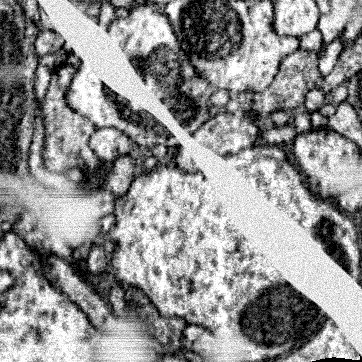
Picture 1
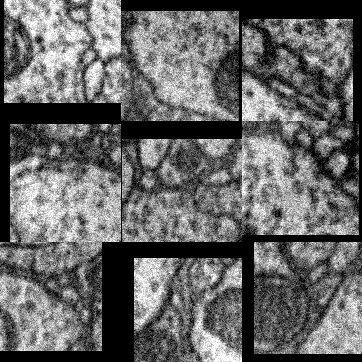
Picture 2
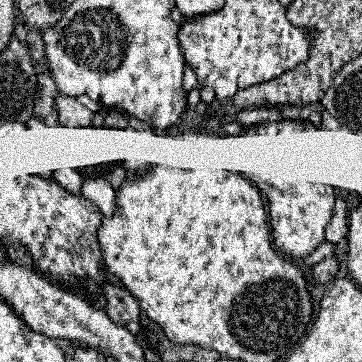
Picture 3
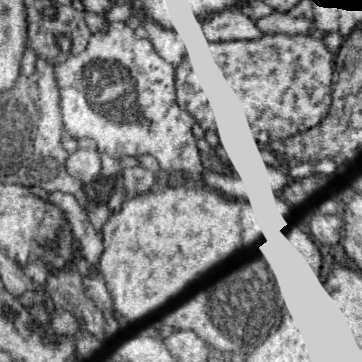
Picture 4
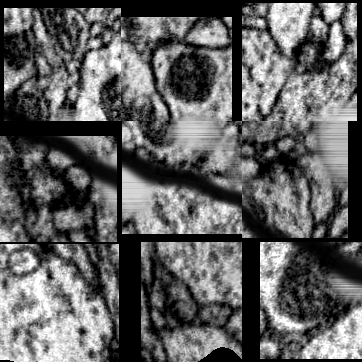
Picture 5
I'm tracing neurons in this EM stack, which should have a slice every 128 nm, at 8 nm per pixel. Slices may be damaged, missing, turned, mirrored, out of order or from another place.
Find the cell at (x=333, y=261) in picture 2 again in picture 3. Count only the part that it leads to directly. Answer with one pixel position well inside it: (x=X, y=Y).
(x=339, y=228)

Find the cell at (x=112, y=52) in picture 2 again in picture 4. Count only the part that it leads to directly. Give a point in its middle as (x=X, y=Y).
(x=231, y=24)

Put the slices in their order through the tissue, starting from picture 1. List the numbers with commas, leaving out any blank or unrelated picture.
1, 5, 4, 3, 2

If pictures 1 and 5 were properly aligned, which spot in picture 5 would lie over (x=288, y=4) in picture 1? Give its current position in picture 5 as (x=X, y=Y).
(x=275, y=33)

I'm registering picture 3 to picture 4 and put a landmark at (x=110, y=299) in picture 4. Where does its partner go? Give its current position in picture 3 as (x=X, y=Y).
(x=119, y=285)

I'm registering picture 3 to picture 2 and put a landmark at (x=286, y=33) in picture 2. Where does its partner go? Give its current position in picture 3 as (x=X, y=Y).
(x=53, y=274)

